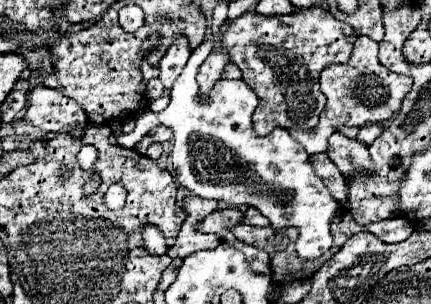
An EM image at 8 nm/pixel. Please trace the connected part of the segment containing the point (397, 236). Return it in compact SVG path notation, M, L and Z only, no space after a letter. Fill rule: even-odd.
M399 216L395 220L381 220L381 222L369 224L367 232L375 234L379 240L387 244L395 244L409 238L409 234L413 232L413 224L405 224L405 218Z

